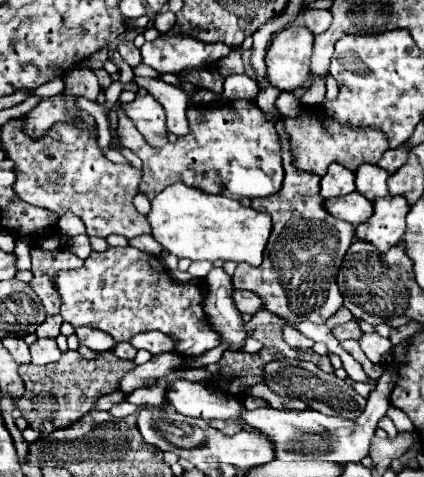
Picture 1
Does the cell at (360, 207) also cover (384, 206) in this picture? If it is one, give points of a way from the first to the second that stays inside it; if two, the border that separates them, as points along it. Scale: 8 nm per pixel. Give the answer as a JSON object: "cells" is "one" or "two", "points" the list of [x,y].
{"cells":"two","points":[[356,226],[361,225],[363,222],[370,220],[370,217],[372,217],[372,215],[374,214],[373,202]]}

